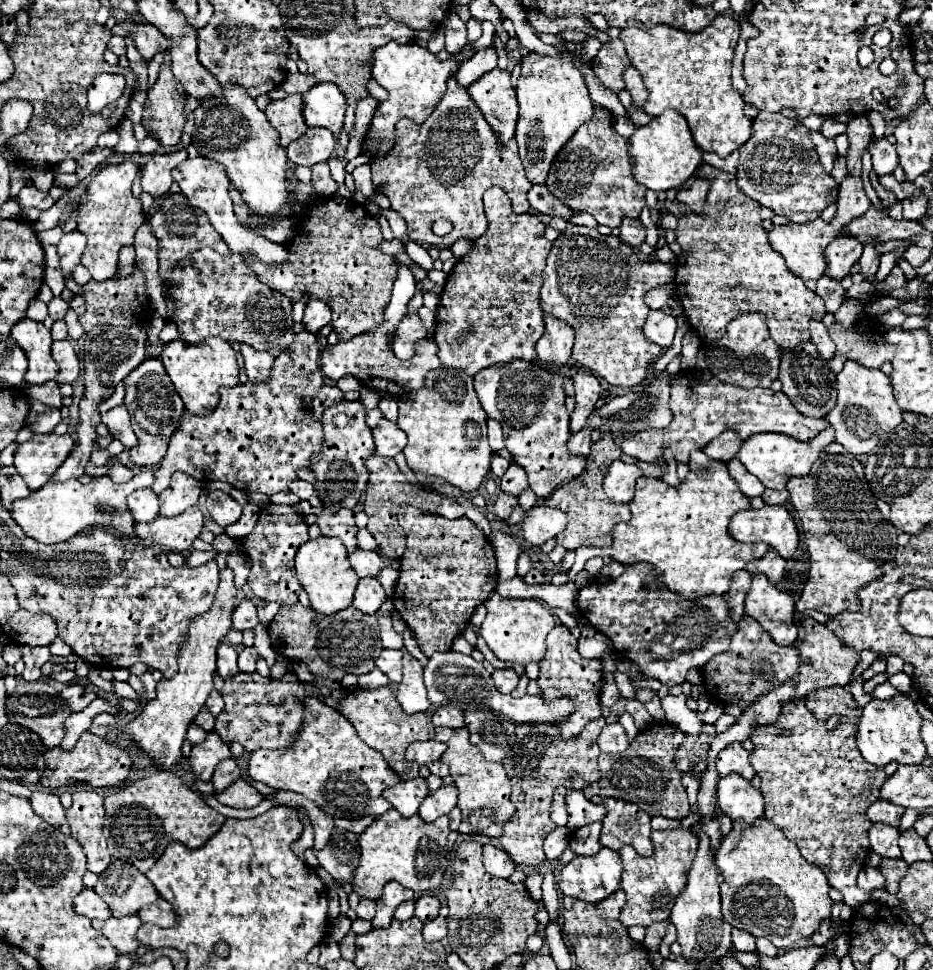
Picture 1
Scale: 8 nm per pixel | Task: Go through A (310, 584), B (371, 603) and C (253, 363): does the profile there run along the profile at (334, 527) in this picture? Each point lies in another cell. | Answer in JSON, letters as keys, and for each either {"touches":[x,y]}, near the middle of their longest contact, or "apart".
{"A":{"touches":[338,538]},"B":"apart","C":"apart"}

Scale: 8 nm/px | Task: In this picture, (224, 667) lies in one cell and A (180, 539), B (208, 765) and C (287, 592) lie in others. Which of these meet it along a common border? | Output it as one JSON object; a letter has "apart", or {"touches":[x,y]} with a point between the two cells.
{"A":"apart","B":"apart","C":"apart"}

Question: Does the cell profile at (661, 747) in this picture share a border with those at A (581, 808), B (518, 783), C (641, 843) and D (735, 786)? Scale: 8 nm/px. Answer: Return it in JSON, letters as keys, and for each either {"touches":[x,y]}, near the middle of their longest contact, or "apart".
{"A":{"touches":[585,796]},"B":{"touches":[598,770]},"C":{"touches":[624,800]},"D":"apart"}

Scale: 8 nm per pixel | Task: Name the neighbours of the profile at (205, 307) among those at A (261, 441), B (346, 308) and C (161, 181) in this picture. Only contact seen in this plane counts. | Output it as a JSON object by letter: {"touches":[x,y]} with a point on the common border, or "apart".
{"A":{"touches":[287,347]},"B":{"touches":[263,282]},"C":"apart"}

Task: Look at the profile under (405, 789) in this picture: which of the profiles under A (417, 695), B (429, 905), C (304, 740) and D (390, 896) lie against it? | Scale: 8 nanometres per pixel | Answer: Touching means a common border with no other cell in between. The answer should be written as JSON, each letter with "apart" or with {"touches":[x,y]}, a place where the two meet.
{"A":"apart","B":"apart","C":{"touches":[385,798]},"D":"apart"}

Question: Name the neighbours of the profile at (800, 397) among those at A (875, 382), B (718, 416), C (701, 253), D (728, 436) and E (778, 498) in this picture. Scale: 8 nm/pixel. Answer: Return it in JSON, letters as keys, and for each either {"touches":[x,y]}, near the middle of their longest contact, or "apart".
{"A":{"touches":[836,397]},"B":{"touches":[797,408]},"C":{"touches":[794,345]},"D":"apart","E":"apart"}

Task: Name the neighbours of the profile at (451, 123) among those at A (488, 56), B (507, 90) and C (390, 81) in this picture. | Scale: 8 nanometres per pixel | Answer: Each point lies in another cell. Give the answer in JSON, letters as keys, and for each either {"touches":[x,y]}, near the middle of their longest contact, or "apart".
{"A":{"touches":[459,82]},"B":{"touches":[486,119]},"C":{"touches":[438,101]}}

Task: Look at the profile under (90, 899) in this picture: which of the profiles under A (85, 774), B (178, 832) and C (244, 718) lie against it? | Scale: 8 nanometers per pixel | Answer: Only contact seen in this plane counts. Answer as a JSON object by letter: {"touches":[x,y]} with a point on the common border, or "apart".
{"A":"apart","B":"apart","C":"apart"}

